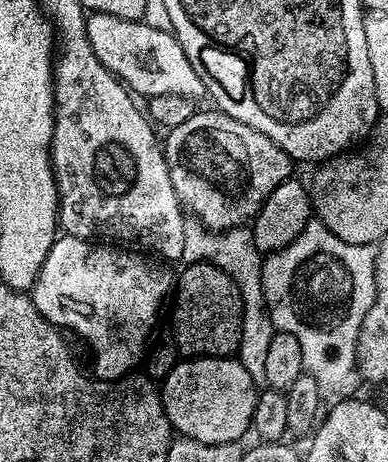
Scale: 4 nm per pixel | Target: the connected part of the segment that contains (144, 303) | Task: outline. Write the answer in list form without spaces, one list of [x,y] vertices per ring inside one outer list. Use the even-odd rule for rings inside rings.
[[[65,234],[53,243],[41,264],[37,278],[33,281],[31,297],[35,308],[39,308],[39,312],[47,321],[52,322],[54,327],[66,326],[67,329],[85,337],[86,344],[93,349],[92,373],[98,379],[124,379],[136,362],[138,365],[149,336],[158,325],[157,313],[161,310],[161,301],[164,298],[166,301],[171,294],[171,274],[169,278],[168,272],[160,266],[162,263],[152,260],[157,261],[129,248],[98,244],[88,238],[76,238]]]

